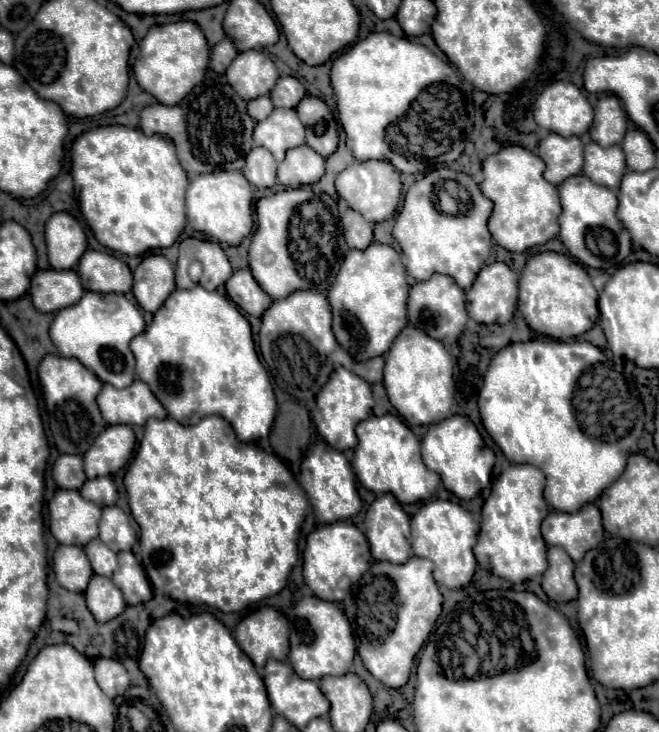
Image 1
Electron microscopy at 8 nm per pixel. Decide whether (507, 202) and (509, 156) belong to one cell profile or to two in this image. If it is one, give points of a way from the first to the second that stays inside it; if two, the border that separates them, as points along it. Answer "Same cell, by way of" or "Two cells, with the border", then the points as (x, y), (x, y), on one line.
Same cell, by way of (515, 177)

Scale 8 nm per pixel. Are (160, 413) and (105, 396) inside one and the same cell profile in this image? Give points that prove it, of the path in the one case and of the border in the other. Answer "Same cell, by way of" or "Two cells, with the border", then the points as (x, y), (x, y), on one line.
Same cell, by way of (138, 398), (130, 406), (114, 395)

